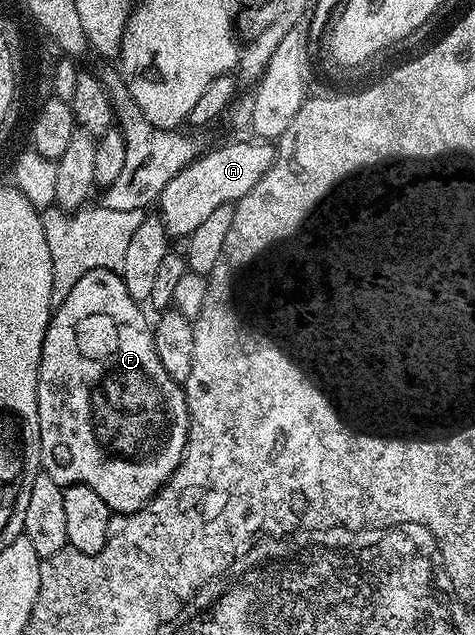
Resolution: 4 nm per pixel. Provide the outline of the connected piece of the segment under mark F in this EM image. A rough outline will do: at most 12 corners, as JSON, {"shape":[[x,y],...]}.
{"shape":[[121,272],[53,310],[41,472],[115,514],[186,454],[186,390]]}

